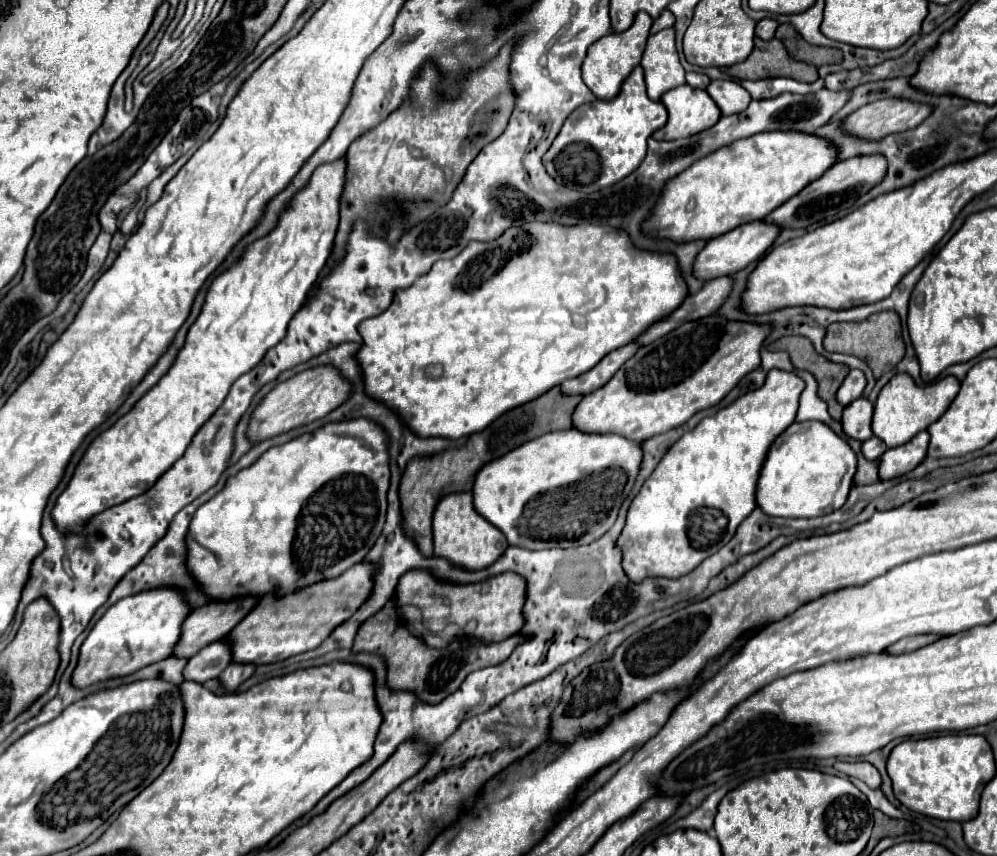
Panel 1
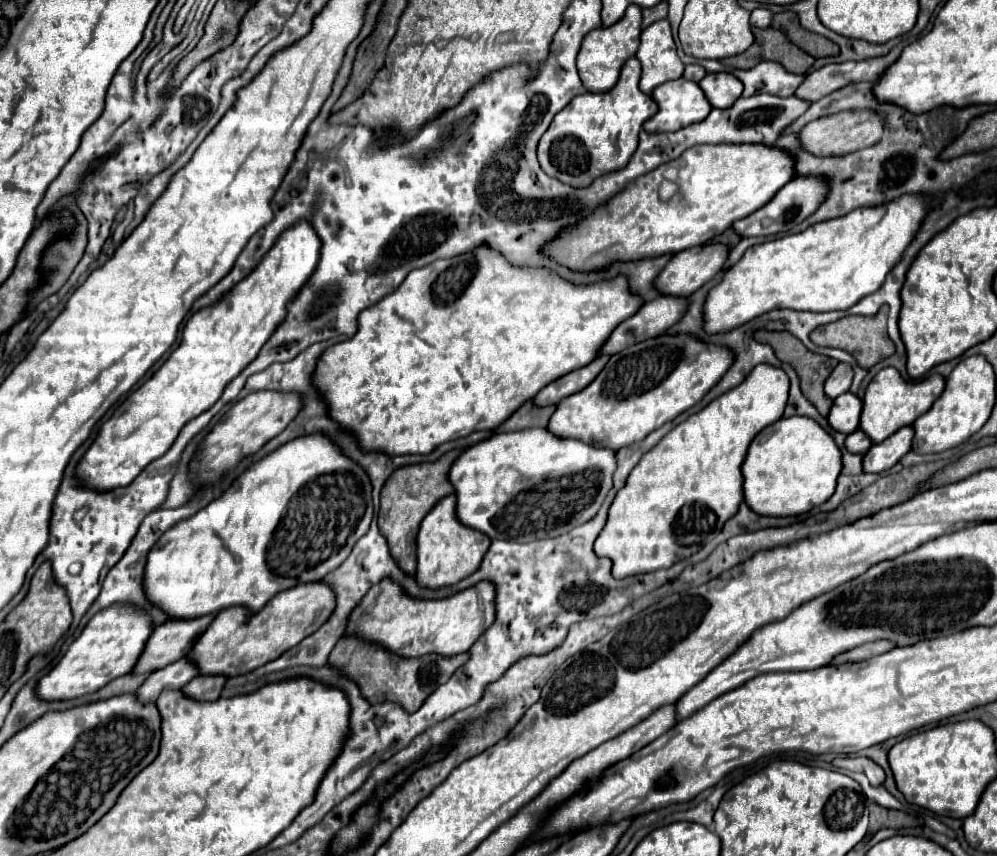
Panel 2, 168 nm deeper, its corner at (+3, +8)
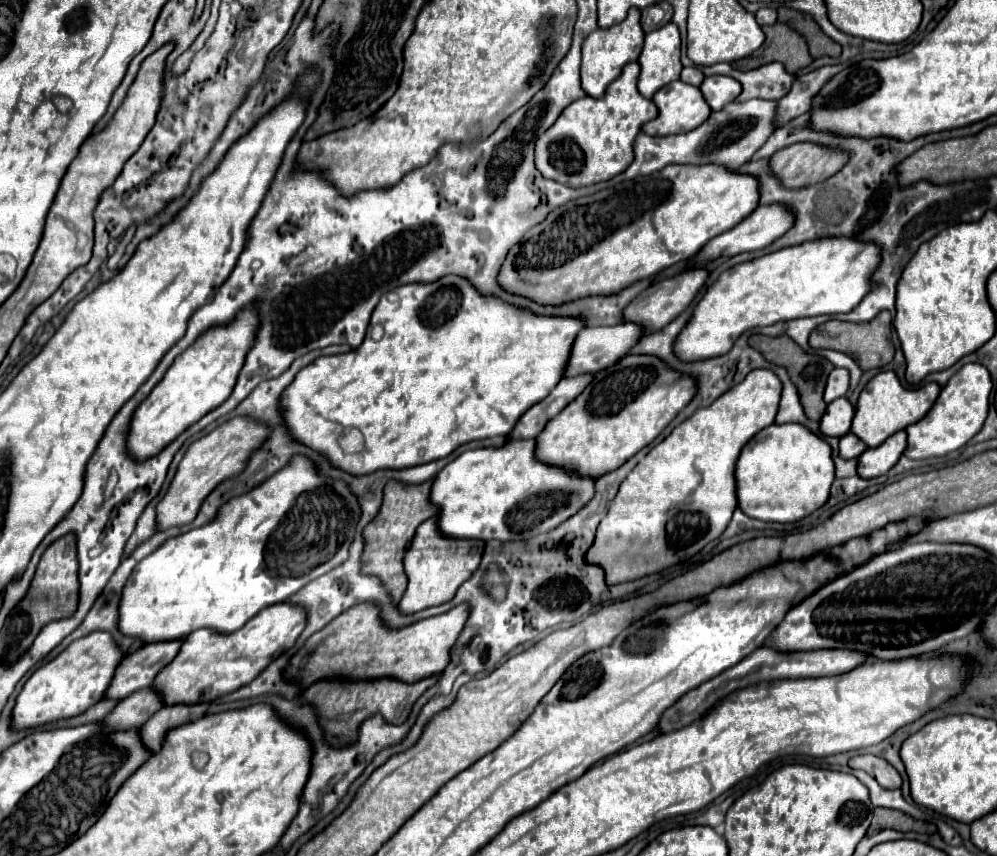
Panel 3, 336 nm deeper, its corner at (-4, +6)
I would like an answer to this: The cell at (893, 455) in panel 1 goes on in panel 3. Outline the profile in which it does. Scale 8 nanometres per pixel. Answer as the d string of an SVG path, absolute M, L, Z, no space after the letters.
M896 432L878 448L868 448L858 458L858 476L860 478L878 478L884 476L902 456L906 448L906 432Z

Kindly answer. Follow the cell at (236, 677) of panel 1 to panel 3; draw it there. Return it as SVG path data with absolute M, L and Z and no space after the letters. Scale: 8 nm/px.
M178 704L178 706L164 706L160 708L160 712L152 714L150 720L146 720L140 726L140 734L142 734L140 738L144 740L144 744L148 744L148 752L158 754L168 730L202 718L206 708L208 708L206 704L194 704L194 706Z

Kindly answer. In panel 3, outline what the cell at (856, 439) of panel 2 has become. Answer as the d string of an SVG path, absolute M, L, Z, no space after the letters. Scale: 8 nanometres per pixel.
M852 434L842 436L840 442L838 442L838 454L842 458L858 458L864 450L866 450L866 444L860 438L852 436Z

